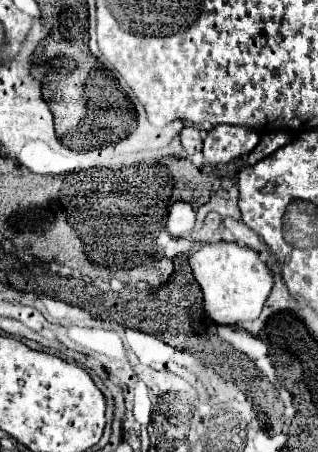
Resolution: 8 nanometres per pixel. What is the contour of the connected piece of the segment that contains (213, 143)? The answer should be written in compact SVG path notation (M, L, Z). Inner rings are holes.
M219 124L205 134L203 158L211 166L227 164L233 158L249 154L257 146L259 138L261 136L255 130L241 128L241 126L229 126L229 124Z

